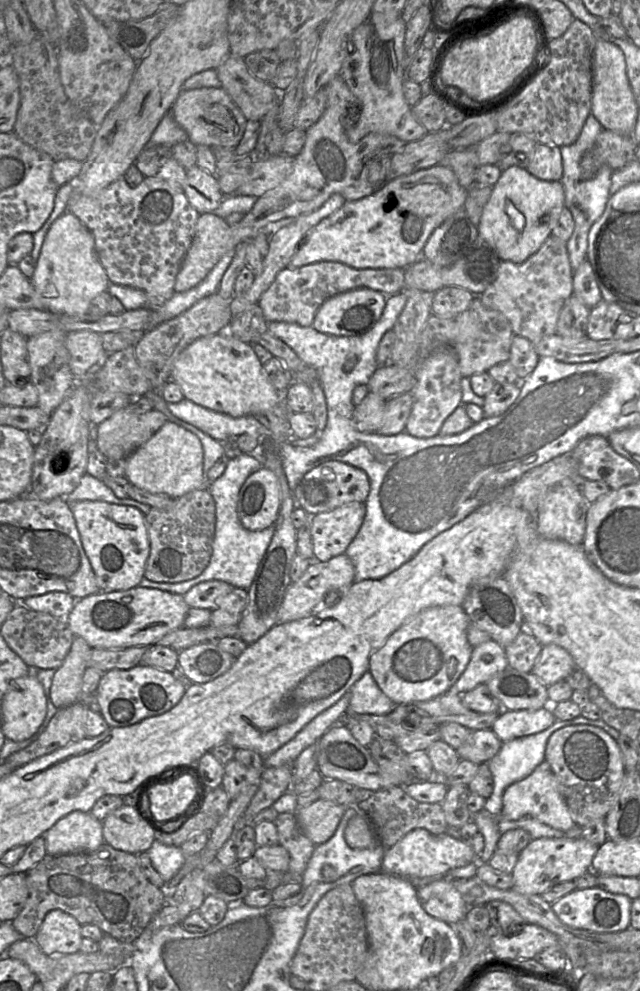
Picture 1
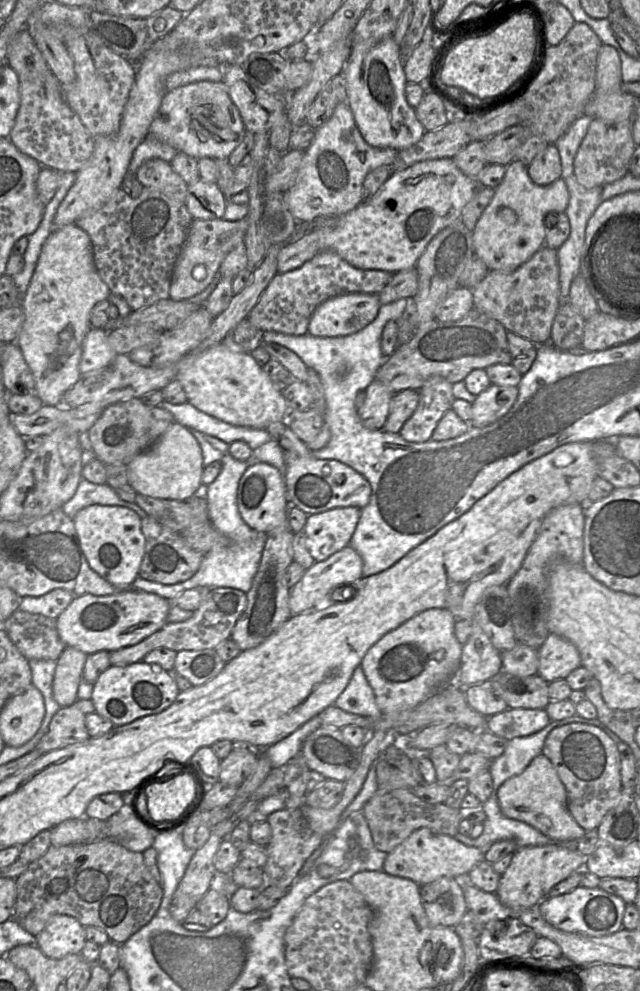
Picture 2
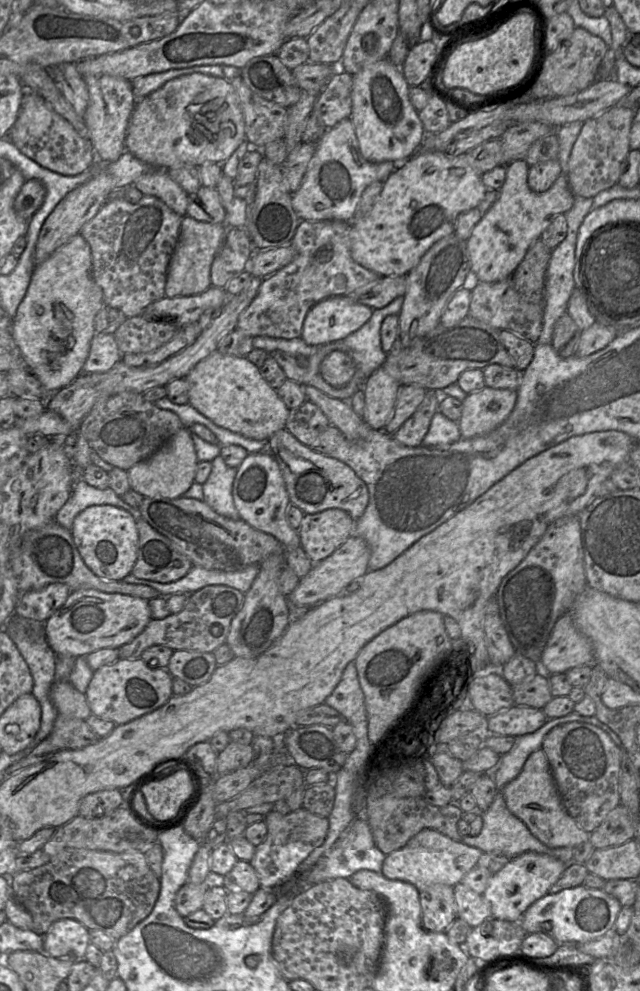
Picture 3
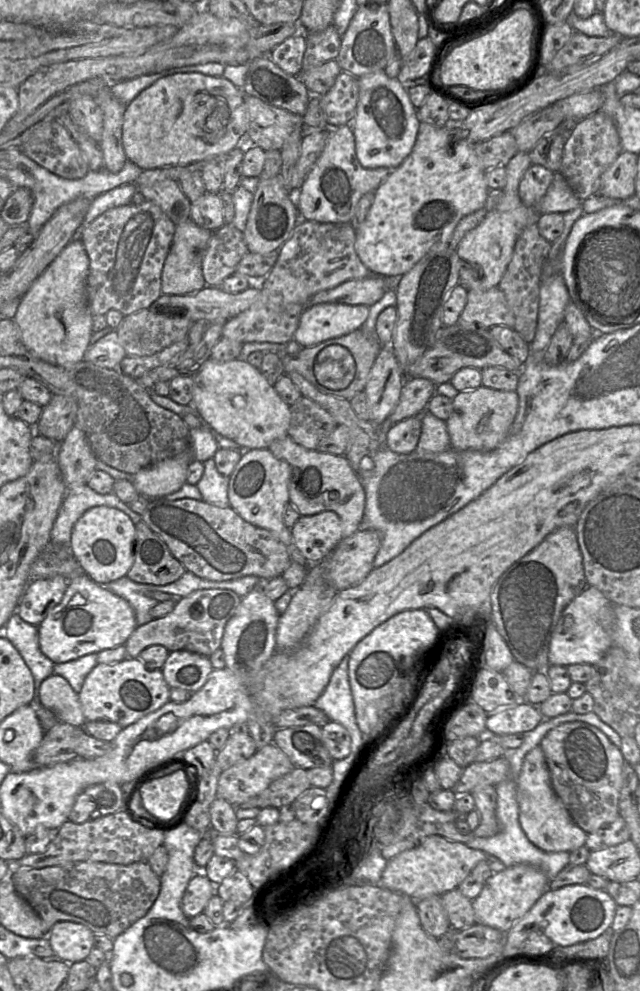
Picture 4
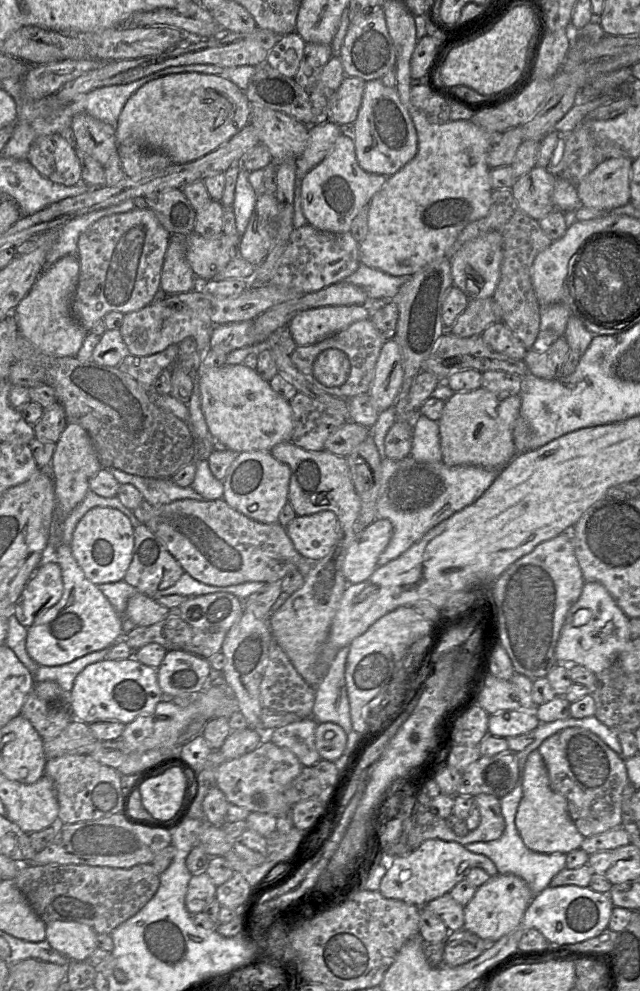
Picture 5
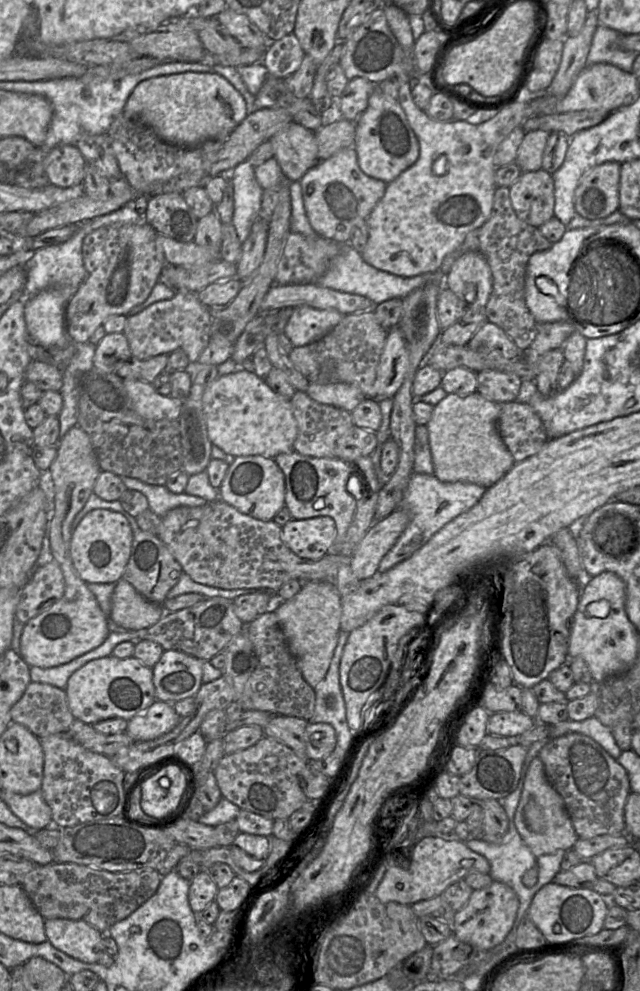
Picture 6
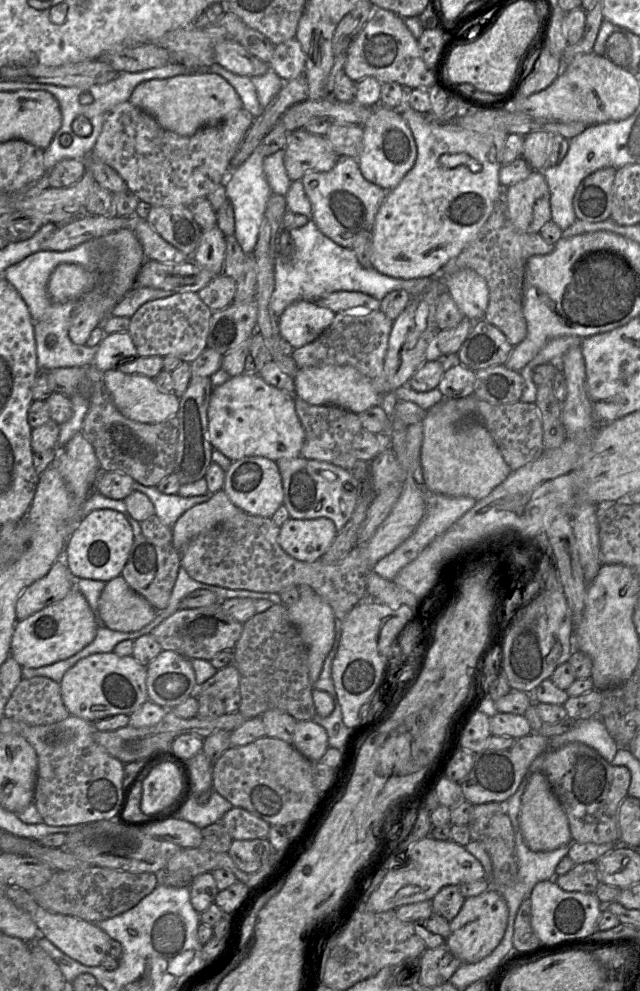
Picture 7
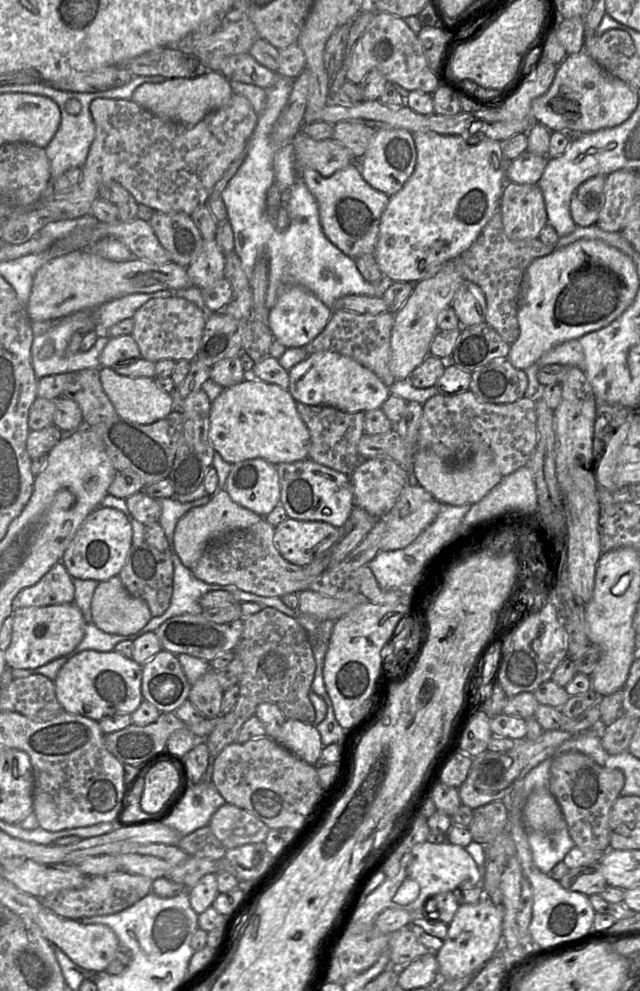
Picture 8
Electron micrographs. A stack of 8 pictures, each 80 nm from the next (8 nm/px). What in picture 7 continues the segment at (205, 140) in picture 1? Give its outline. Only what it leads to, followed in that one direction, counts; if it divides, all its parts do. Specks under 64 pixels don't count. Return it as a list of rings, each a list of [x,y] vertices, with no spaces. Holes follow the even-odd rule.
[[[208,70],[144,81],[134,88],[128,101],[152,115],[164,129],[182,136],[193,135],[243,108],[234,88],[223,77]]]

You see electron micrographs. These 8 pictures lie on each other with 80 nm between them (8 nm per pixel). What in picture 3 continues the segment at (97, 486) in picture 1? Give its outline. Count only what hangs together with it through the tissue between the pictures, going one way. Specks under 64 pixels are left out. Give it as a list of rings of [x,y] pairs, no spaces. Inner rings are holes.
[[[79,478],[74,484],[70,497],[58,511],[55,521],[71,530],[75,517],[93,505],[113,505],[129,512],[136,522],[141,519],[140,510],[127,504],[110,487],[98,489]]]

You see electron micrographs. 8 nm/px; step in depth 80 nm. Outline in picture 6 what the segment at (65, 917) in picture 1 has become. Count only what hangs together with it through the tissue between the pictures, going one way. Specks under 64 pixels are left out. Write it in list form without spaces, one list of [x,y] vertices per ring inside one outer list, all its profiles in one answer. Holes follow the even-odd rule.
[[[63,918],[44,922],[47,940],[58,950],[84,963],[97,963],[104,951],[104,934],[82,920]]]

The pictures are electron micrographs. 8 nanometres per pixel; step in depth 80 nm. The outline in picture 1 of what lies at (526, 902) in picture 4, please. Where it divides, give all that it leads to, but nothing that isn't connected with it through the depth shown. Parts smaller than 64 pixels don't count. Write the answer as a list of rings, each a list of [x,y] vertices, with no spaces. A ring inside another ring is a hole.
[[[582,837],[532,839],[519,853],[511,872],[512,889],[520,894],[542,895],[557,884],[574,881],[591,870],[592,860],[599,846]]]

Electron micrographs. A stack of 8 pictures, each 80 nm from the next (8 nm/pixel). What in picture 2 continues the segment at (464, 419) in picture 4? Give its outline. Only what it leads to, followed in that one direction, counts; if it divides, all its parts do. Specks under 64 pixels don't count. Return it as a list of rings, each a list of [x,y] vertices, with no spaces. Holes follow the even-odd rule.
[[[491,384],[472,403],[470,427],[482,428],[494,423],[509,412],[517,396],[517,386]]]

